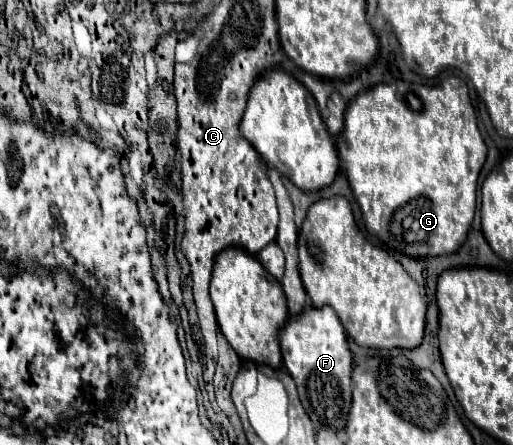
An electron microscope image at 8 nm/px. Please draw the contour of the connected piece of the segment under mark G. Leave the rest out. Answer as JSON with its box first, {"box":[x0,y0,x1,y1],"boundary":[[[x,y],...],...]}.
{"box":[335,75,487,257],"boundary":[[[445,75],[433,87],[395,81],[359,93],[345,109],[343,131],[335,137],[335,143],[371,235],[409,257],[431,257],[457,251],[475,215],[477,177],[487,157],[469,91],[461,79]]]}

